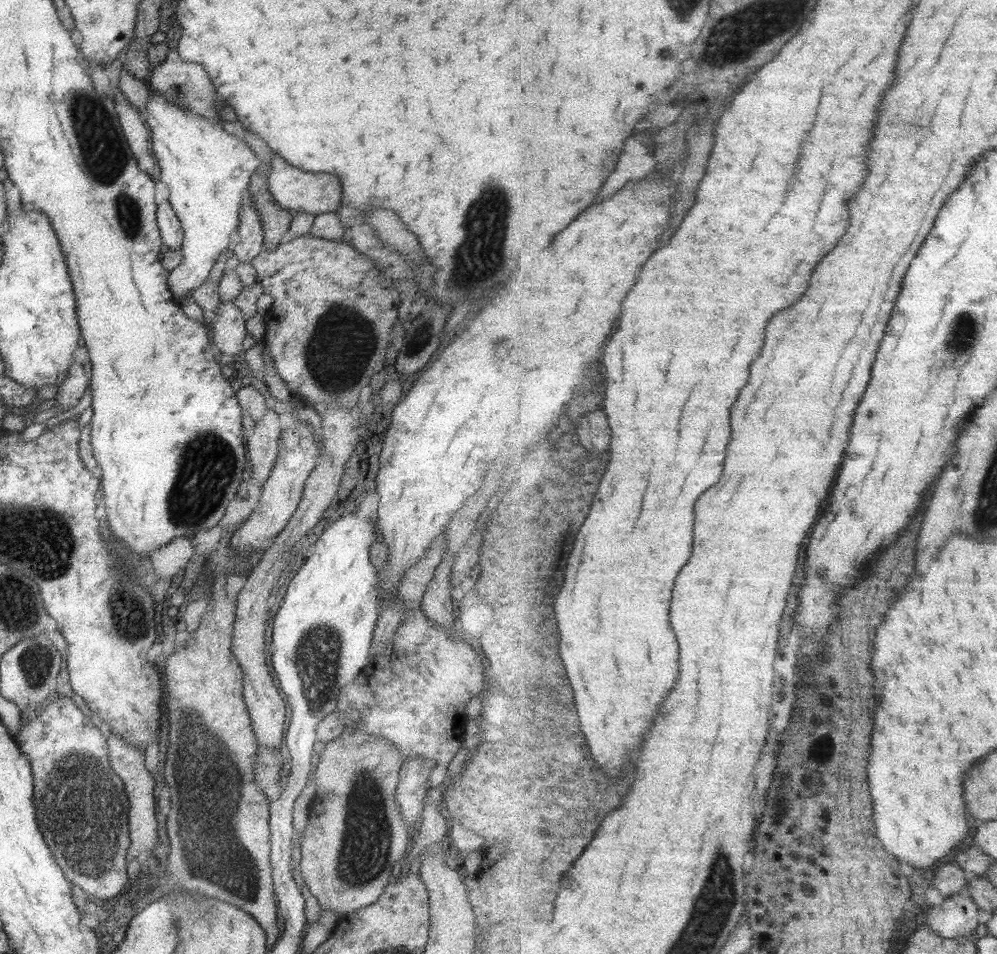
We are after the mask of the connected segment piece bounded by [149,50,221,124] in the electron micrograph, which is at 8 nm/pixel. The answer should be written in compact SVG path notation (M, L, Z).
M168 50L165 61L159 66L153 67L150 71L150 85L153 91L162 94L169 104L174 104L182 110L186 110L195 117L201 117L209 123L220 124L217 118L216 106L216 90L210 81L208 74L201 66L192 63L185 63L176 52Z

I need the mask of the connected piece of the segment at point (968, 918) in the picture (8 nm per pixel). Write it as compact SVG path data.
M954 894L941 905L926 906L925 924L945 938L971 937L979 926L978 904L969 896Z

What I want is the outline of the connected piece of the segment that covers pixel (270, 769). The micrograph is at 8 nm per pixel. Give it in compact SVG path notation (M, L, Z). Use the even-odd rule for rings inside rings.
M257 747L254 752L255 786L260 790L268 804L269 799L278 798L282 787L279 787L279 774L281 774L281 765L284 760L278 753L278 750L271 750L267 747Z

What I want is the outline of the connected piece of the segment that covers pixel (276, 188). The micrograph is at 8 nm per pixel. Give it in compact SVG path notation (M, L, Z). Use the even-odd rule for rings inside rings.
M271 152L270 173L266 185L273 202L293 217L300 212L319 215L333 213L339 206L342 188L339 179L327 173L309 173L287 164L280 156Z

